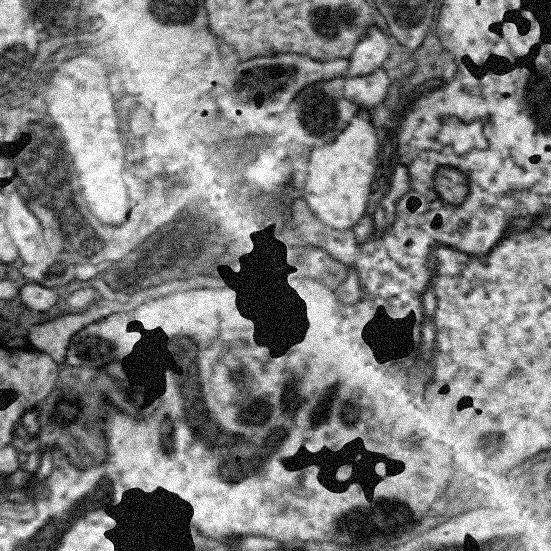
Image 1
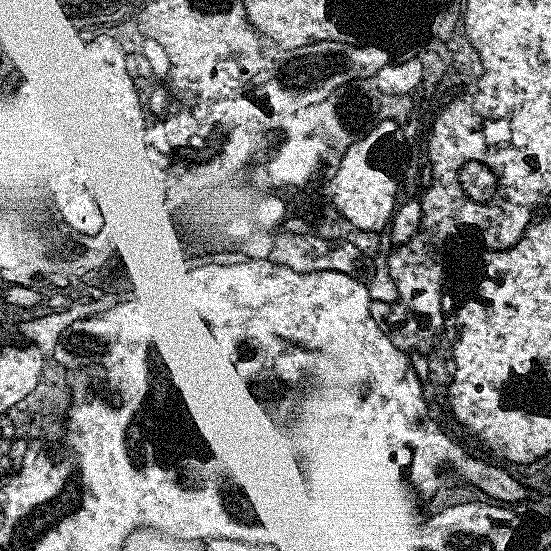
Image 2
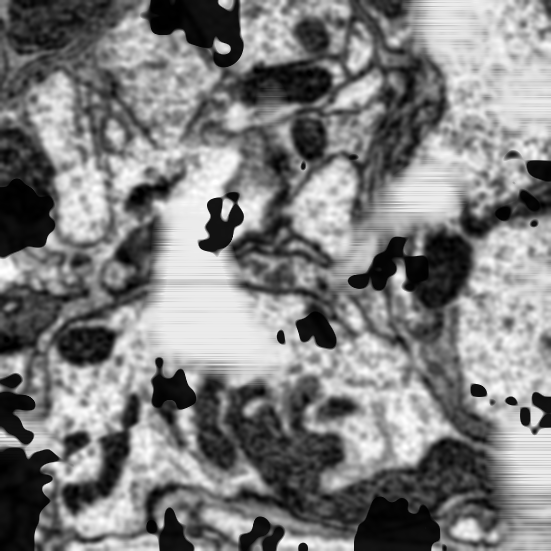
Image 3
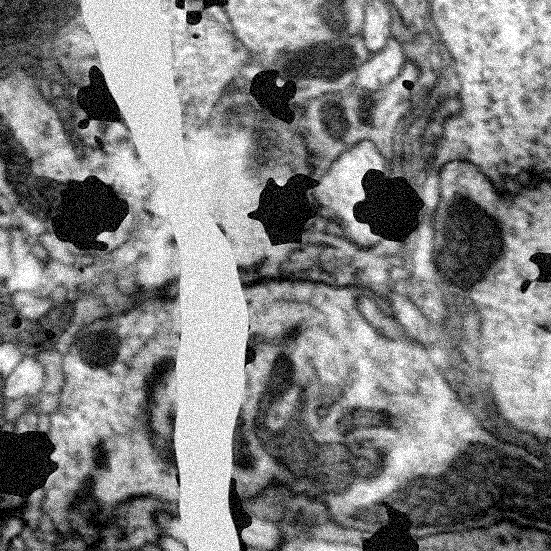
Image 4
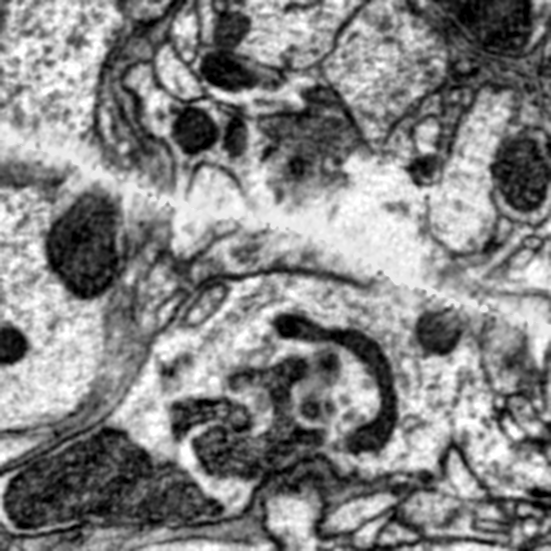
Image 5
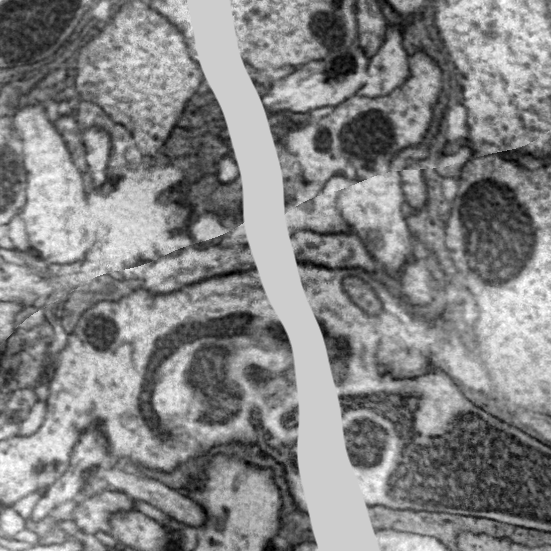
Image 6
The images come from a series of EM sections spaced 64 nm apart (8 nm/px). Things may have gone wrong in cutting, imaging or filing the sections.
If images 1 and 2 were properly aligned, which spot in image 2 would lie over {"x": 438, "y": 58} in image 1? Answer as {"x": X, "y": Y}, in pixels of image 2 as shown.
{"x": 467, "y": 54}

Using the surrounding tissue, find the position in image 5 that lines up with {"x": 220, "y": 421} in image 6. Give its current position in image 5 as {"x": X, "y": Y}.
{"x": 315, "y": 420}

